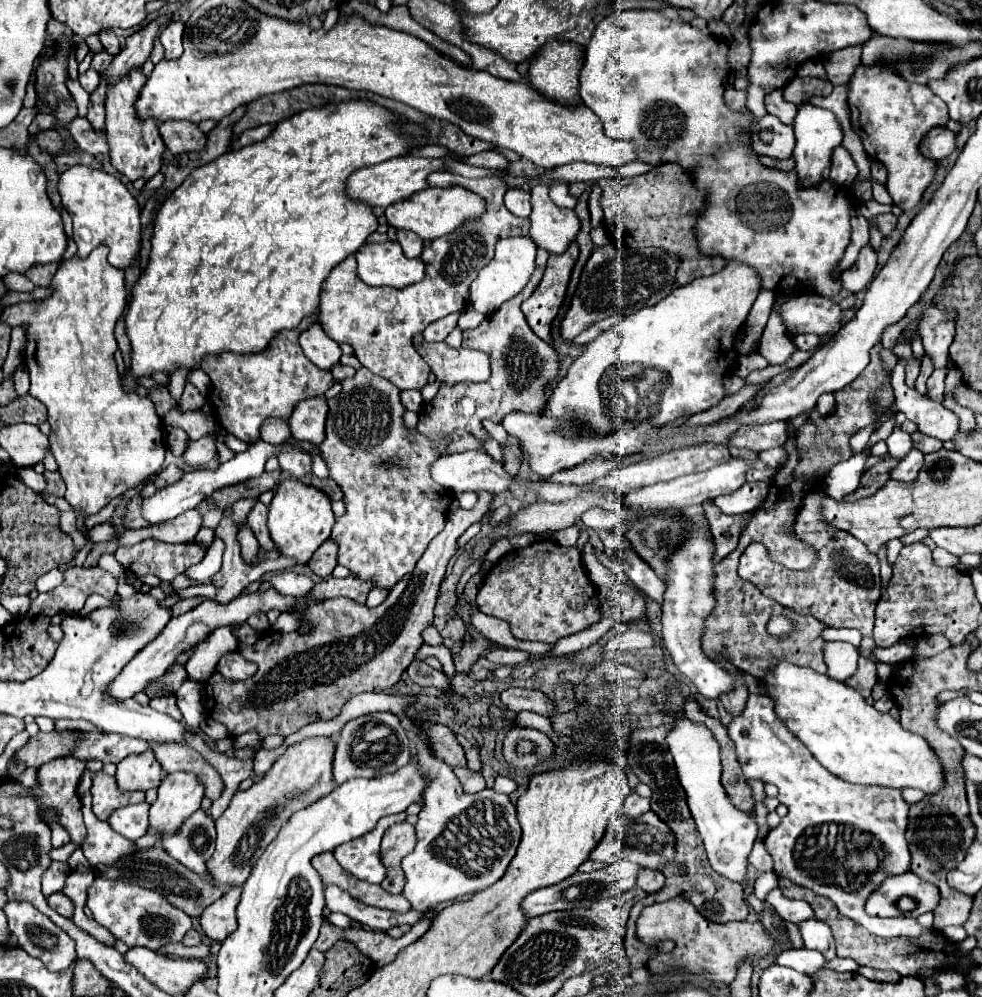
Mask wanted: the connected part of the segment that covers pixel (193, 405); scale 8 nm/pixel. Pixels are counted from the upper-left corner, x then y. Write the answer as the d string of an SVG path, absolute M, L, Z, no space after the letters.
M186 382L186 390L182 394L182 402L180 402L180 410L198 410L204 404L204 396L198 392L198 388L192 382Z

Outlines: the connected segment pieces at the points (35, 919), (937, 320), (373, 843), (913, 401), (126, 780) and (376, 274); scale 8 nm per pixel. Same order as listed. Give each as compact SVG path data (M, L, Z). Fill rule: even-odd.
M8 902L4 906L4 914L8 918L8 928L10 932L18 938L20 948L24 948L30 956L42 960L42 964L52 970L52 972L62 972L68 970L76 960L76 944L74 940L62 930L58 928L48 916L44 916L42 912L36 912L36 908L28 902Z
M936 306L926 308L920 318L920 338L934 368L946 368L948 348L954 340L954 312Z
M406 812L386 816L378 822L378 826L372 832L360 836L348 844L340 844L334 850L338 864L364 882L380 884L386 876L386 870L380 862L380 840L392 824L404 822L404 818L406 818Z
M899 359L892 370L892 388L896 392L893 410L904 412L908 420L918 424L922 434L934 436L942 442L952 440L958 430L958 416L946 410L940 402L932 402L927 395L908 388L905 383L905 366L905 362Z
M146 750L136 756L126 756L118 764L116 782L122 790L128 790L128 792L150 790L150 788L156 788L160 780L162 780L162 770L152 750Z
M398 242L364 244L356 252L358 276L370 286L404 288L424 280L422 258L406 258Z

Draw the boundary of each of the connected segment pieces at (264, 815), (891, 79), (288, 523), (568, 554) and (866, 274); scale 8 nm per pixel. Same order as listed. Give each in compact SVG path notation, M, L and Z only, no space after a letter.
M326 736L306 738L302 742L290 744L258 782L254 782L248 790L238 790L232 796L230 806L216 820L216 852L208 860L208 870L212 874L214 884L244 884L256 860L276 838L288 818L296 810L314 804L336 788L332 780L334 748L334 740Z
M860 64L848 82L848 108L850 124L862 138L866 154L886 168L886 190L892 194L894 204L904 212L920 206L922 194L936 176L936 162L924 158L920 140L934 126L950 120L944 100L928 86L904 80L898 72L892 72L892 68L884 68L882 64L872 64L872 68L868 68Z
M284 478L278 484L278 490L268 506L266 524L270 530L270 538L276 544L276 550L280 552L280 556L294 558L300 566L304 566L308 564L312 554L318 550L318 546L330 538L330 532L334 526L334 514L330 508L330 500L322 490L310 484L304 484L302 480Z
M546 538L546 540L532 542L532 544L526 546L526 548L512 550L512 552L508 552L504 558L500 558L500 560L492 566L492 570L484 576L484 582L482 582L482 586L480 586L478 594L476 594L476 606L478 606L484 614L488 614L488 616L494 616L494 618L498 618L498 620L506 620L506 622L510 624L510 630L512 630L514 638L518 638L518 640L536 640L536 642L544 642L544 644L554 644L556 640L560 640L560 638L564 638L564 636L570 636L570 634L576 634L576 632L588 628L590 624L594 624L594 622L600 618L600 604L598 604L598 598L594 596L595 594L597 594L597 589L582 565L582 554L580 554L580 550L574 548L574 546L572 546L572 548L560 546L560 544L554 542L552 538Z
M864 246L860 250L856 264L842 272L842 286L848 292L860 292L872 282L874 270L876 270L876 254L870 246Z

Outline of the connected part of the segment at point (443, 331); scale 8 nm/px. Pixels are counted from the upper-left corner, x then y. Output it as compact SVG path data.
M460 310L460 312L452 312L452 314L448 314L446 318L440 318L440 320L432 322L432 324L422 332L424 340L426 340L426 342L442 342L442 340L456 328L456 322L458 322L460 314L462 314L462 310Z

